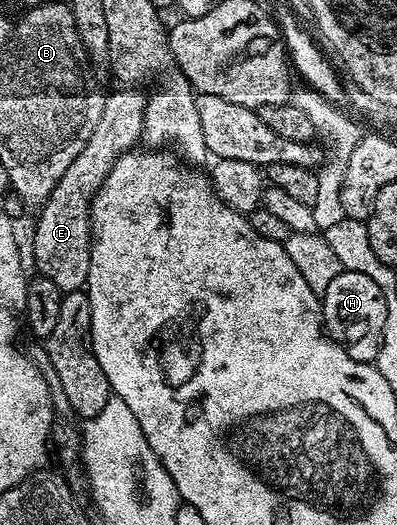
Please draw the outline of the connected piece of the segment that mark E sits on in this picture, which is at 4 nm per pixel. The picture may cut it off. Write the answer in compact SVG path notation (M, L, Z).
M120 86L117 92L110 93L105 100L103 97L94 134L90 134L86 146L82 146L82 154L70 162L66 174L62 174L58 186L54 186L50 198L39 209L37 216L40 217L32 232L35 271L50 278L50 282L54 282L54 286L58 286L63 293L79 292L88 283L92 249L92 200L120 155L141 143L148 96L140 93L140 90L136 86Z

